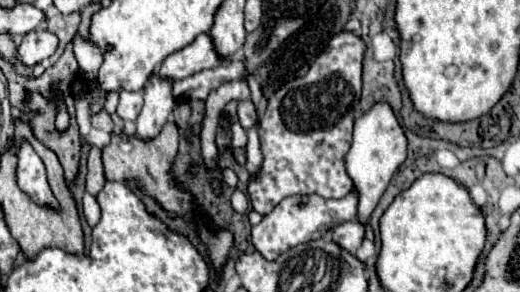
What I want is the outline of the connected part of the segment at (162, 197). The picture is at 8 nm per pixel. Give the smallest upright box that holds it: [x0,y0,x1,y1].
[101,122,193,218]

